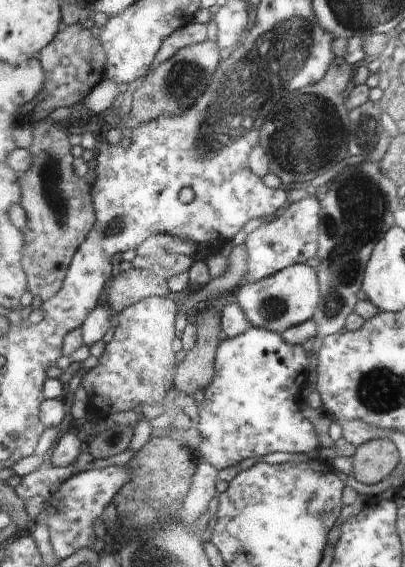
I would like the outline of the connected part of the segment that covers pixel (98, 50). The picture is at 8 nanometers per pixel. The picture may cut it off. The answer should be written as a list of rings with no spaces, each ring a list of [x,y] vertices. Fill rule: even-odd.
[[[83,23],[74,26],[64,26],[58,37],[50,43],[39,55],[46,69],[45,91],[51,95],[38,102],[31,119],[42,121],[59,107],[74,107],[80,104],[101,82],[106,79],[106,53],[101,41],[93,37],[90,29],[85,29]]]

